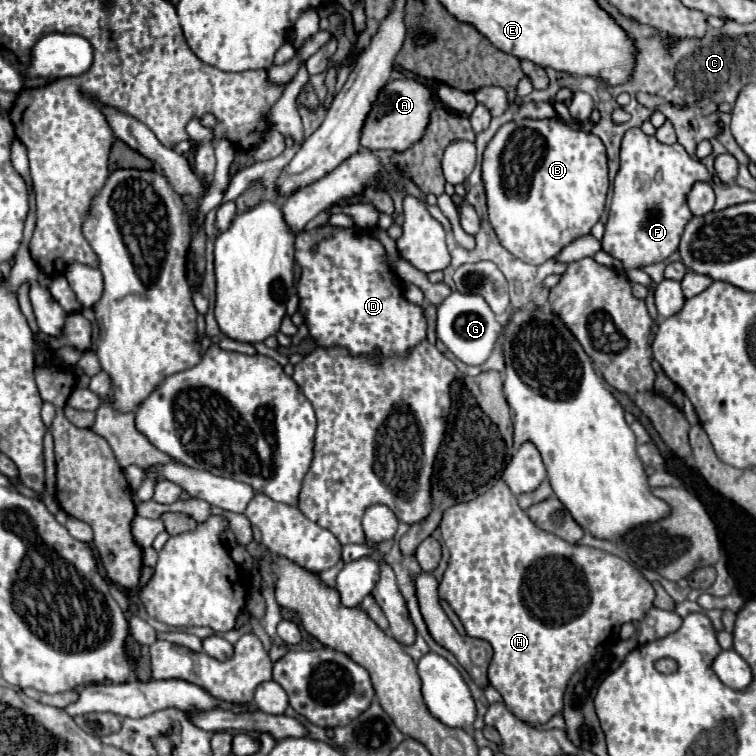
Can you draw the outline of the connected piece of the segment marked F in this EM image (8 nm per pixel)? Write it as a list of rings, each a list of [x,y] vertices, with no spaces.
[[[630,128],[622,140],[620,170],[614,180],[614,198],[608,212],[602,250],[616,258],[624,272],[640,270],[672,256],[678,250],[684,226],[692,220],[686,196],[694,182],[716,182],[716,176],[678,142],[668,146],[658,142],[656,136],[646,136],[640,128]]]

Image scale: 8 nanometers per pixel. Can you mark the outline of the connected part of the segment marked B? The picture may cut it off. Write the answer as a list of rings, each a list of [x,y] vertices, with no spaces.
[[[514,118],[498,128],[484,150],[482,182],[486,190],[488,220],[500,244],[526,264],[544,264],[576,236],[584,236],[600,220],[608,194],[608,158],[598,136],[574,130],[558,118]]]

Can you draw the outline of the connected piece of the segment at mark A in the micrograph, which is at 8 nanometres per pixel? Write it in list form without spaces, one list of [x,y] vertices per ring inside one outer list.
[[[390,80],[378,94],[376,102],[372,104],[364,126],[362,126],[362,136],[360,136],[360,146],[368,150],[394,150],[394,152],[404,152],[410,148],[414,142],[420,140],[428,116],[434,108],[434,96],[432,92],[420,84],[418,80]]]

